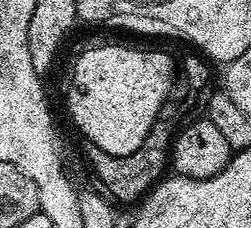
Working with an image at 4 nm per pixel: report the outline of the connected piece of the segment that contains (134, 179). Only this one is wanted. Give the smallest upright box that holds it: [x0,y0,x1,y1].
[85,116,176,202]

